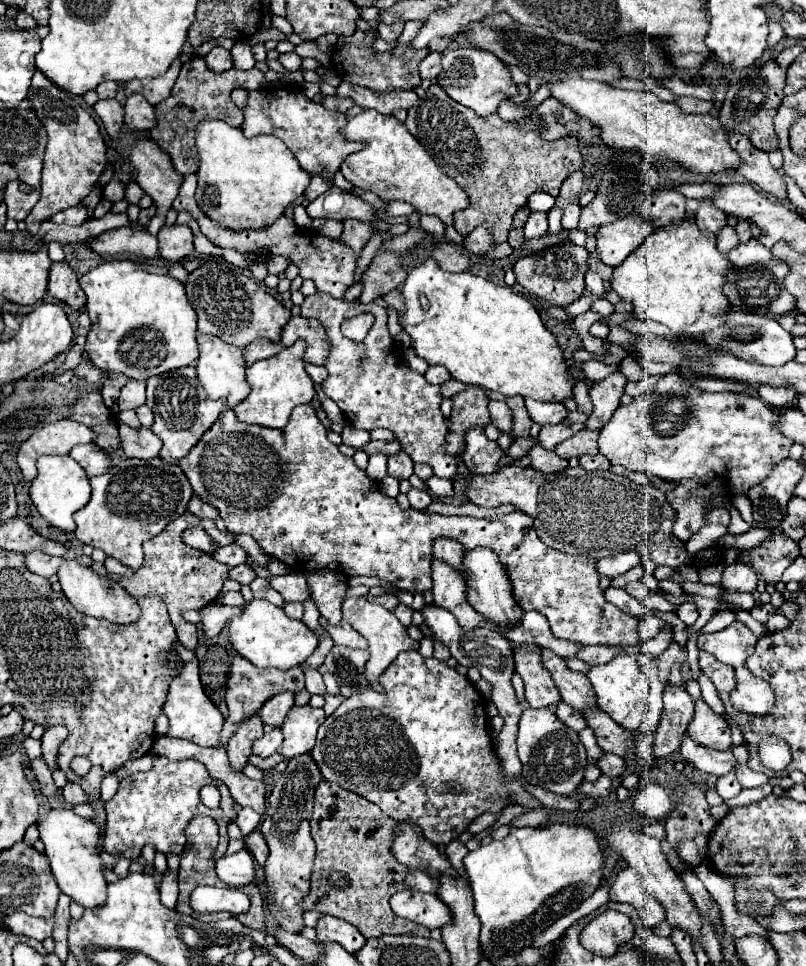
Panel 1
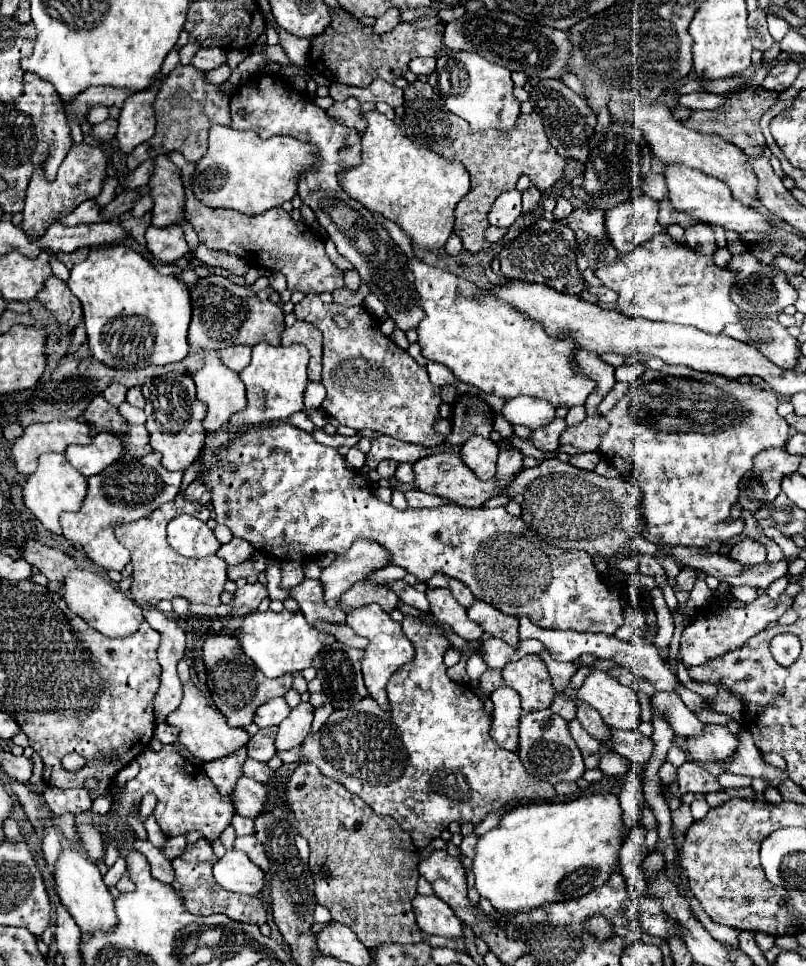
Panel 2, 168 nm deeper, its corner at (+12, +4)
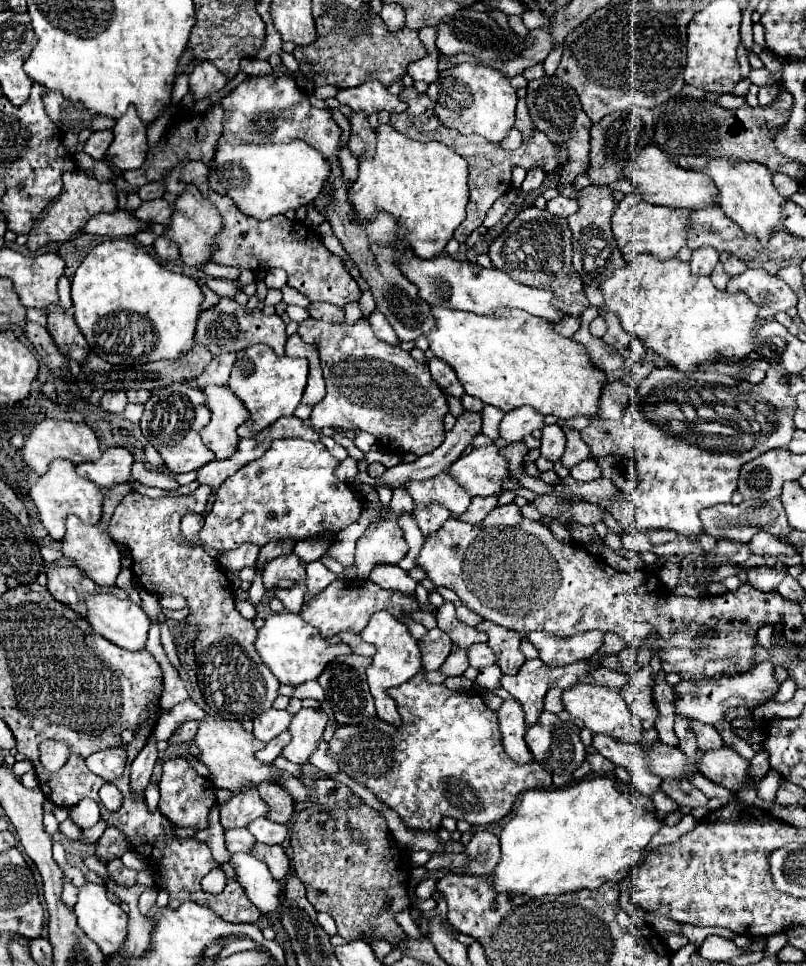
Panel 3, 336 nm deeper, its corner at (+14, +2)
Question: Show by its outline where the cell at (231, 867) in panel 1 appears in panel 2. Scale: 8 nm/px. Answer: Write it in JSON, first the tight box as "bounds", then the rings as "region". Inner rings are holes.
{"bounds":[214,850,266,896],"region":[[[238,850],[226,852],[216,862],[214,878],[222,888],[248,896],[258,896],[266,884],[264,870],[258,868],[244,852]]]}

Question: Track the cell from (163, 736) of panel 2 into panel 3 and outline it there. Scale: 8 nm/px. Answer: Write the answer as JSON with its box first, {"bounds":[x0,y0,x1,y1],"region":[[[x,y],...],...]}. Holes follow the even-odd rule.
{"bounds":[168,720,198,744],"region":[[[188,720],[184,724],[178,726],[178,730],[170,736],[168,744],[182,744],[182,742],[192,742],[194,736],[196,736],[196,730],[198,730],[198,722],[196,720]]]}

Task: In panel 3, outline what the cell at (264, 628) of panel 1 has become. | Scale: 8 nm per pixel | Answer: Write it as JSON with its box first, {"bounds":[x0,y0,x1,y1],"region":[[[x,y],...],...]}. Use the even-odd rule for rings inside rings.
{"bounds":[256,612,352,684],"region":[[[282,612],[272,614],[266,618],[264,626],[258,630],[256,638],[256,650],[270,668],[270,672],[280,680],[280,684],[302,684],[308,680],[316,680],[316,676],[324,670],[324,666],[334,660],[340,654],[350,654],[352,650],[346,644],[330,644],[326,642],[318,630],[314,630],[310,624],[302,620],[300,614],[294,612]]]}

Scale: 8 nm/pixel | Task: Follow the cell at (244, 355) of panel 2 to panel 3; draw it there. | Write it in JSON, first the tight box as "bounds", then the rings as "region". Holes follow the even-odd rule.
{"bounds":[196,354,236,388],"region":[[[220,354],[220,356],[214,356],[214,360],[210,362],[210,366],[196,380],[198,388],[202,388],[204,384],[226,384],[234,362],[236,362],[236,354]]]}

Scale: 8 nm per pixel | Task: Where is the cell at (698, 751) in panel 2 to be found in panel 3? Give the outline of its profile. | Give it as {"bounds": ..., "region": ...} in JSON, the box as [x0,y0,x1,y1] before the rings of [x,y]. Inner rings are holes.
{"bounds":[698,746,748,792],"region":[[[728,746],[718,750],[706,750],[698,762],[698,770],[712,782],[736,792],[746,784],[748,760]]]}

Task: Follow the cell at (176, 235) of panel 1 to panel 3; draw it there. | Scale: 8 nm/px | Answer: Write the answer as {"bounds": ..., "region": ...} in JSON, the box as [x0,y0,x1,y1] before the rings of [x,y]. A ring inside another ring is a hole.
{"bounds":[154,236,180,262],"region":[[[158,236],[158,238],[156,238],[154,250],[156,250],[156,254],[162,258],[162,262],[174,262],[174,260],[180,258],[178,244],[176,244],[176,242],[170,242],[170,240],[164,238],[164,236]]]}

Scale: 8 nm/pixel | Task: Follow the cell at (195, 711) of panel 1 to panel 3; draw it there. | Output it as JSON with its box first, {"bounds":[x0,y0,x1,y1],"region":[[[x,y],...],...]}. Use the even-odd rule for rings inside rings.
{"bounds":[196,716,274,790],"region":[[[206,716],[204,720],[200,720],[196,740],[198,740],[196,744],[200,750],[198,760],[210,770],[212,782],[218,788],[244,790],[248,786],[256,786],[258,782],[274,782],[274,772],[270,770],[270,766],[262,764],[254,758],[254,752],[260,750],[258,748],[260,740],[254,738],[252,732],[246,732],[240,722]]]}

